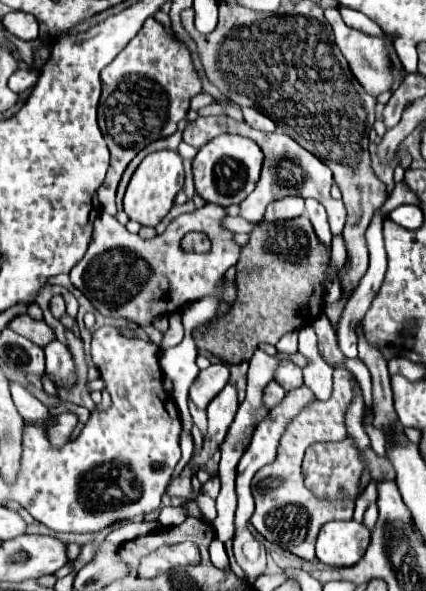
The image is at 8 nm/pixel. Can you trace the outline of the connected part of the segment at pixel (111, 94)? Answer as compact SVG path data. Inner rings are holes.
M148 18L130 44L102 70L98 126L112 154L106 180L98 190L103 212L116 215L116 190L126 166L144 146L176 132L178 122L190 110L190 100L198 92L202 92L202 84L188 48L176 36L170 36L160 22Z

